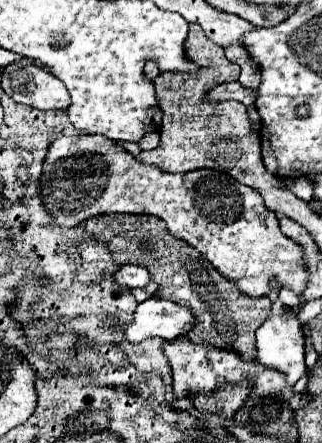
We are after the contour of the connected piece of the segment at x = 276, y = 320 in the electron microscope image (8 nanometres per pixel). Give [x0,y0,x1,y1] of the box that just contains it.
[256,301,306,385]

